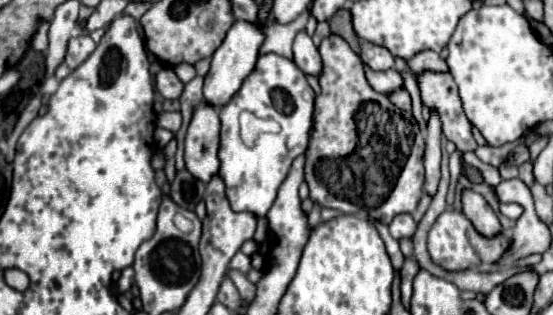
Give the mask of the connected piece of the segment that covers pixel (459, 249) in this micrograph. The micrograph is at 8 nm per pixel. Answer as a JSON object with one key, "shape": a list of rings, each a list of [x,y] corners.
{"shape":[[[444,211],[428,233],[430,257],[436,265],[440,265],[446,271],[466,271],[468,267],[478,263],[498,263],[510,247],[512,239],[504,231],[500,231],[494,237],[484,237],[474,229],[470,219],[462,211]]]}

